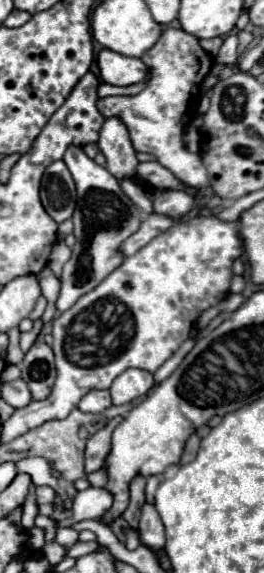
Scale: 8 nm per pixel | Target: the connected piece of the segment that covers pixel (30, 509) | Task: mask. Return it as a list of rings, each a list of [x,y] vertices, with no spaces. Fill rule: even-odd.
[[[31,483],[29,487],[29,495],[23,505],[23,515],[21,518],[20,526],[27,530],[34,526],[34,521],[38,515],[38,506],[36,500],[36,486]]]

